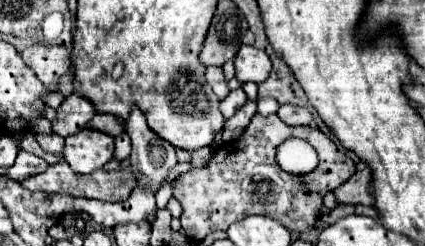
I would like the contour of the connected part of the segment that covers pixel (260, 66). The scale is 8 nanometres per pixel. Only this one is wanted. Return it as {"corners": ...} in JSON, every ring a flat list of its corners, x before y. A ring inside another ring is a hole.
{"corners":[[241,46,235,58,235,78,241,84,261,84,271,72,271,60,265,52,255,46]]}

